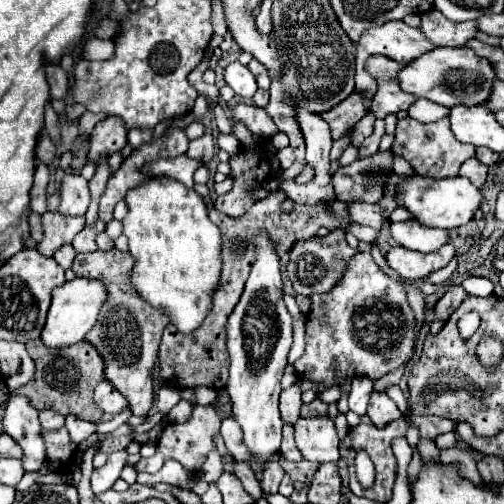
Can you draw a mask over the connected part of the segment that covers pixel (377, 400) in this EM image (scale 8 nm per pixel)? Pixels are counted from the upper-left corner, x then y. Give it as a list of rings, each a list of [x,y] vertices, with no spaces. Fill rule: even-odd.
[[[376,392],[370,396],[370,404],[368,404],[368,412],[370,420],[376,424],[376,426],[384,426],[386,422],[392,422],[392,420],[398,420],[402,416],[402,412],[398,410],[398,406],[388,398],[386,392]]]

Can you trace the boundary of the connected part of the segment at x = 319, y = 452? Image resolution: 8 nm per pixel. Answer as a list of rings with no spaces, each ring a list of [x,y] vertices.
[[[314,416],[298,420],[294,424],[296,446],[302,456],[312,462],[336,462],[340,438],[336,434],[336,424],[328,416]]]

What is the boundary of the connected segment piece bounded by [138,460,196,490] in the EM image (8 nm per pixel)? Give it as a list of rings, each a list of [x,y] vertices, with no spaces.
[[[168,460],[156,474],[146,474],[146,472],[140,472],[138,474],[138,482],[140,484],[156,484],[156,482],[172,482],[180,488],[186,488],[186,490],[192,490],[192,486],[196,484],[196,476],[190,474],[180,462],[176,460]]]

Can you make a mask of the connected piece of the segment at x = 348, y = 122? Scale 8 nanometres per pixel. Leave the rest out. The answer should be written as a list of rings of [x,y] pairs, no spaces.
[[[352,92],[346,100],[342,100],[338,106],[330,108],[328,112],[320,114],[332,130],[332,140],[342,138],[358,120],[362,120],[366,116],[366,108],[364,108],[364,100],[358,92]]]

